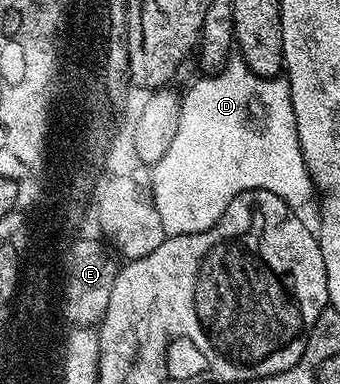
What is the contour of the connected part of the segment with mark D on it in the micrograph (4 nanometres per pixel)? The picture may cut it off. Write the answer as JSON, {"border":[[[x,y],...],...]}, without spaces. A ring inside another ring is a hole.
{"border":[[[241,57],[230,58],[223,67],[217,72],[205,75],[205,78],[193,84],[191,89],[182,96],[182,107],[180,124],[177,125],[177,134],[173,137],[173,143],[165,156],[155,164],[152,170],[152,193],[155,207],[160,215],[160,221],[164,227],[166,236],[172,235],[192,235],[197,232],[204,232],[209,229],[224,215],[225,209],[229,203],[244,191],[253,189],[265,189],[267,192],[276,193],[290,207],[300,208],[300,203],[307,200],[311,191],[314,190],[314,184],[311,182],[311,176],[304,165],[304,155],[301,153],[300,141],[296,131],[296,115],[293,113],[291,87],[286,78],[276,77],[274,79],[265,79],[253,73],[246,62]]]}

